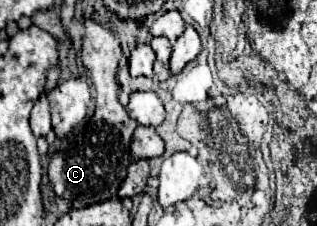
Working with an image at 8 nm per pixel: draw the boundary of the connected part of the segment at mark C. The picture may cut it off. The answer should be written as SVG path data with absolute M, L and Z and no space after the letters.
M84 19L84 39L82 39L82 65L90 73L90 79L96 89L96 111L88 123L84 123L68 141L66 149L56 153L50 159L48 177L58 197L70 199L72 207L82 207L86 203L96 203L102 199L110 199L110 195L118 193L122 179L126 177L126 167L130 165L130 139L134 127L138 125L128 117L126 109L118 101L118 83L116 83L116 67L122 57L120 41L114 33L92 19Z

